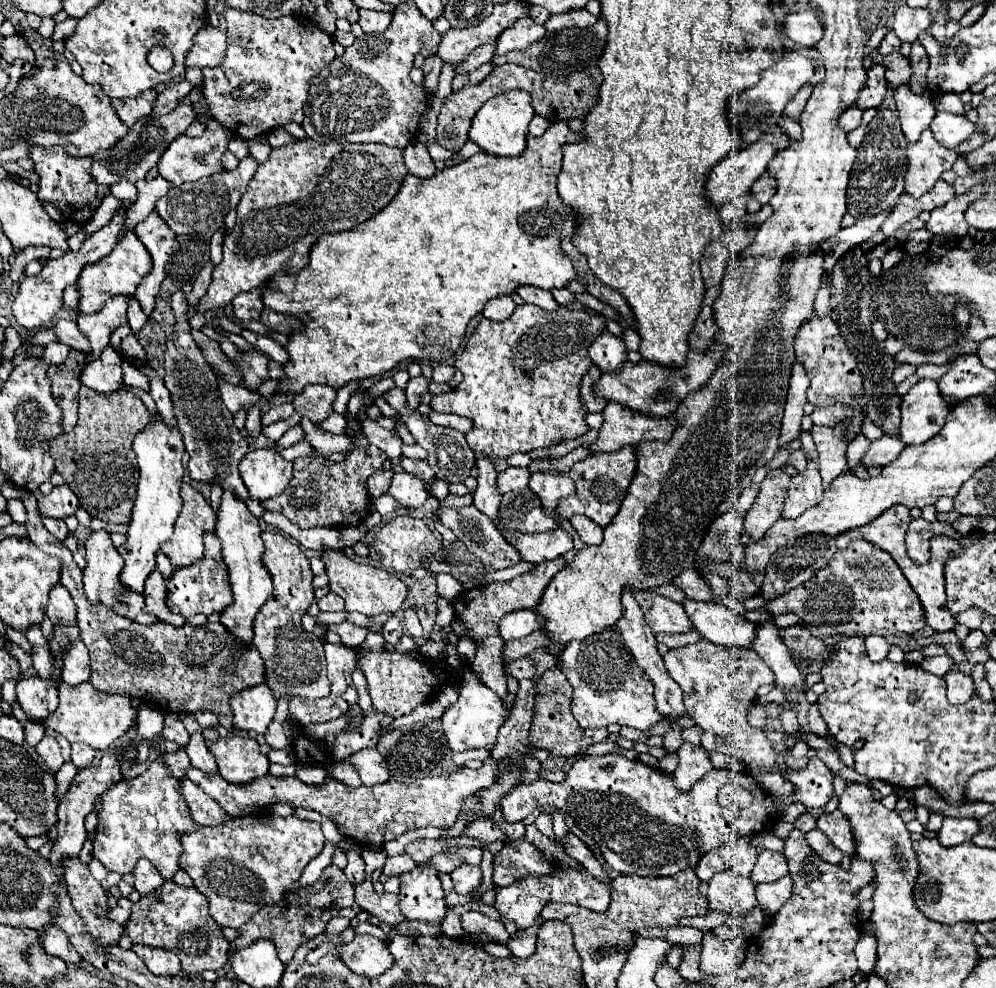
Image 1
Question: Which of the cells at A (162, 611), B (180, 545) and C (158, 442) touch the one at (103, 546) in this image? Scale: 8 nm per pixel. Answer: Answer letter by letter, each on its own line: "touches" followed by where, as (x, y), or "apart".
A: touches (144, 602)
B: apart
C: touches (121, 571)

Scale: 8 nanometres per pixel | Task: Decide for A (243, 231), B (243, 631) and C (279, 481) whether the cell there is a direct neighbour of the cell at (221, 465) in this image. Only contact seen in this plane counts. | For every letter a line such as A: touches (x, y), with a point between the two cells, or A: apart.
A: touches (186, 314)
B: touches (236, 495)
C: touches (240, 462)

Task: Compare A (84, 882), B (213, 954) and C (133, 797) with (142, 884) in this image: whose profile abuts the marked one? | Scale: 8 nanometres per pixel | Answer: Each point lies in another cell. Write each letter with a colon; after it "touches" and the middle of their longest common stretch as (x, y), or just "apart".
A: apart
B: touches (154, 890)
C: touches (152, 865)

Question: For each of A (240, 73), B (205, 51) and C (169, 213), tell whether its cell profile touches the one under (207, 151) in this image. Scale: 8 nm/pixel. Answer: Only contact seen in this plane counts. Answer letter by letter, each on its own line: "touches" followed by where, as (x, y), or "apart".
A: touches (224, 125)
B: apart
C: touches (197, 179)

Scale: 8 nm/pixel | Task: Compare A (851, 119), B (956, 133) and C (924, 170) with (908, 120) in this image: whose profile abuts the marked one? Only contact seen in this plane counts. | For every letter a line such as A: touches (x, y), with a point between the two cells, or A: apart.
A: apart
B: touches (932, 119)
C: touches (920, 136)

